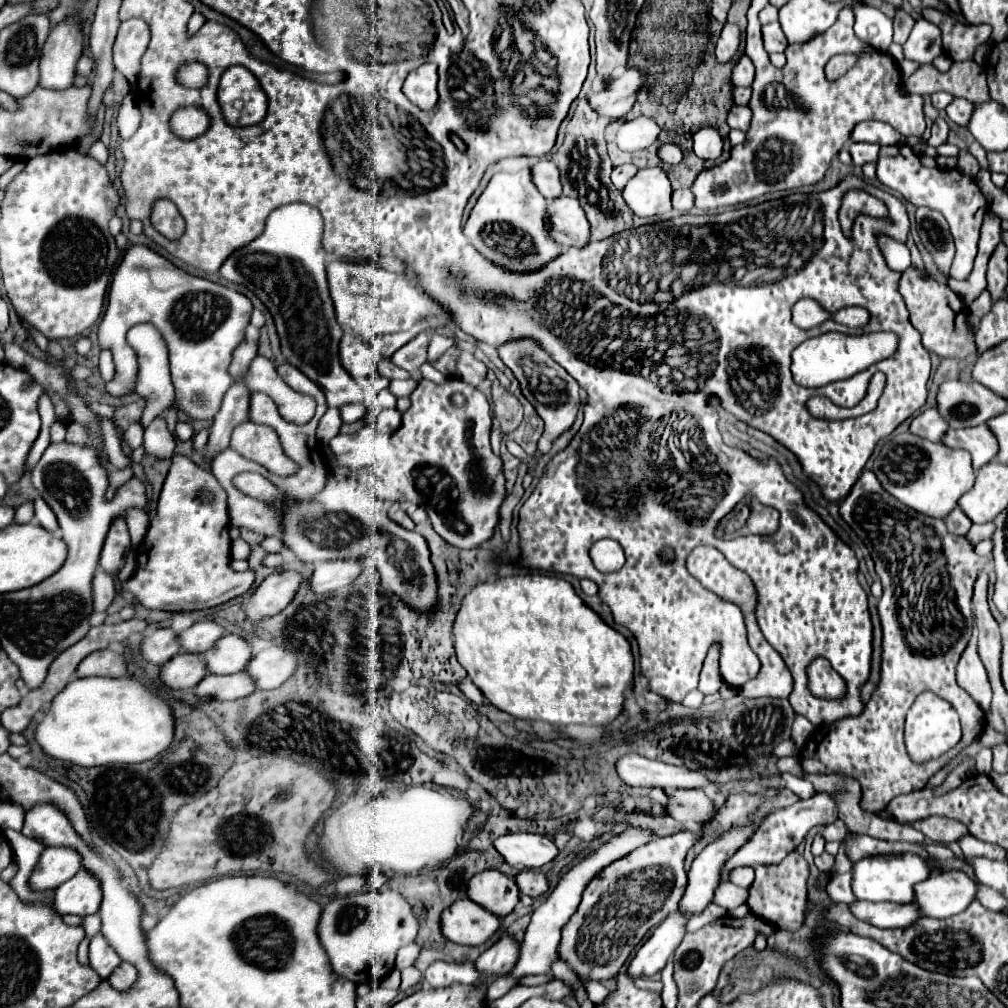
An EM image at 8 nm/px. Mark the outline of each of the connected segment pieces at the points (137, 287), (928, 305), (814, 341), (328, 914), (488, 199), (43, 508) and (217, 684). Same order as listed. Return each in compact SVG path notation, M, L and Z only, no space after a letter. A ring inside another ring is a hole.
M146 246L128 248L112 278L108 306L98 326L100 346L112 350L116 364L116 376L106 384L106 392L112 396L134 393L132 378L138 372L137 356L126 342L126 332L136 324L148 322L156 326L168 346L170 374L176 388L174 408L184 410L192 418L214 418L222 396L232 384L228 366L234 348L242 342L250 314L252 302L244 294L190 276Z
M908 268L900 278L900 294L906 300L910 322L922 334L922 346L928 352L934 352L944 358L974 358L976 344L974 336L968 330L968 322L964 318L964 304L962 300L950 290L946 284L938 284L930 278L922 278L922 274L914 268ZM948 300L956 300L956 312L950 308Z
M828 332L828 334L822 334L820 338L810 338L808 342L802 342L792 352L792 376L794 376L794 382L804 388L820 388L830 382L850 378L856 372L862 372L868 366L890 358L896 350L898 350L898 336L892 332L862 334L862 336Z
M394 890L362 892L346 898L336 898L324 906L318 934L326 948L334 974L356 984L380 982L394 970L396 952L412 944L418 934L418 918L406 898Z
M530 168L514 174L498 172L492 176L472 208L472 214L464 226L464 234L490 262L510 272L534 272L564 252L562 246L550 236L546 208L548 202L534 186Z
M42 498L34 500L34 508L36 508L36 520L38 520L38 524L42 528L46 528L48 532L58 532L56 516L54 516L54 512L50 510L50 506Z
M236 672L228 676L208 674L198 686L196 694L202 698L214 698L214 700L238 700L256 690L254 680L248 672Z

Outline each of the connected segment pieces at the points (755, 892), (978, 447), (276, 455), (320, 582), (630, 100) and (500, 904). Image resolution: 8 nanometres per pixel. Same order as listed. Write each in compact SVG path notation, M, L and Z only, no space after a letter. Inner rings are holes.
M798 852L788 854L788 858L780 862L780 866L758 866L756 880L750 888L750 898L748 898L752 914L764 918L764 922L780 930L788 930L788 932L800 930L806 918L808 878L810 878L810 866L804 860L804 856L800 856Z
M986 424L964 430L948 430L942 440L946 446L968 450L972 454L972 464L976 470L988 464L998 454L998 440Z
M256 422L238 424L232 432L230 448L240 456L264 464L264 468L272 470L278 476L289 476L296 472L298 466L284 454L280 446L280 438L274 428L262 426Z
M352 558L352 560L326 560L316 564L314 574L312 574L312 590L316 594L326 594L334 592L338 588L344 588L352 584L364 568L362 558Z
M628 68L616 74L616 78L608 82L608 86L602 86L598 92L590 92L588 98L596 112L614 118L624 118L632 110L644 84L646 74L640 68Z
M484 870L470 880L468 898L494 914L506 916L520 902L520 890L512 876L500 870Z

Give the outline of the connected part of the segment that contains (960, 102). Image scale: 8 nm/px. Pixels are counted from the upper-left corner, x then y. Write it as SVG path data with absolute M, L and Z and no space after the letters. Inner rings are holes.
M956 98L956 100L952 102L952 106L946 108L946 114L948 114L948 118L950 118L954 124L958 124L958 126L968 126L970 116L972 116L972 110L974 110L974 104L972 104L972 102L968 102L968 100L964 100L964 98Z

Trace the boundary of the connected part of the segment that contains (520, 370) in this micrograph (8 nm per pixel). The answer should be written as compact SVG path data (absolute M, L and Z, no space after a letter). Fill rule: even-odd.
M518 338L518 340L510 340L502 346L498 346L498 356L514 372L516 380L520 382L522 394L526 396L526 400L536 408L536 412L544 420L546 426L544 426L544 434L538 442L538 452L548 454L552 440L556 436L560 436L562 432L566 432L576 420L576 414L580 408L578 382L570 374L566 374L566 370L560 364L556 364L550 358L550 354L532 338Z

